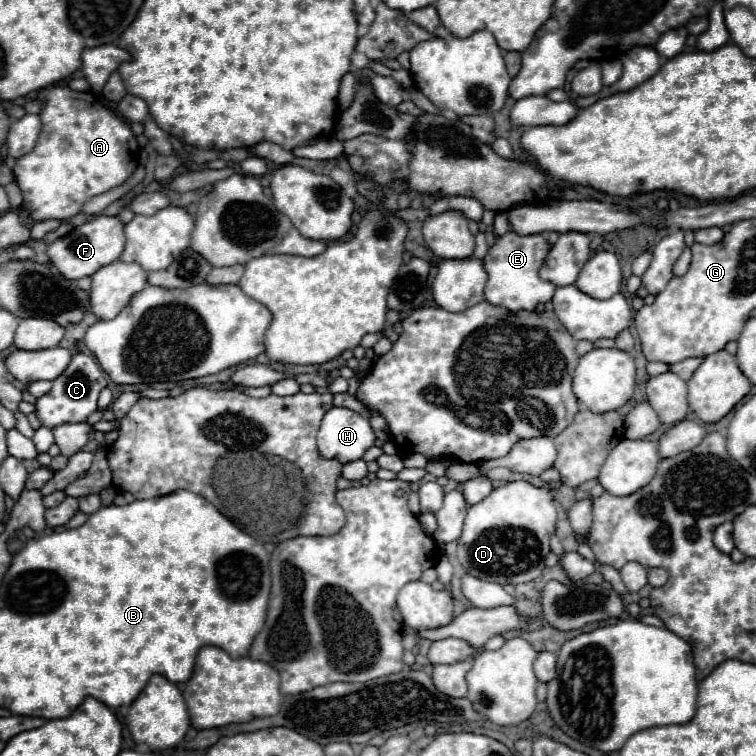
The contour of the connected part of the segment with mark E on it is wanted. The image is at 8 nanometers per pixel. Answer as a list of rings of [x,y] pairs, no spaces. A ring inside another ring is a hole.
[[[507,232],[505,236],[499,236],[495,246],[489,248],[489,254],[483,260],[485,272],[489,274],[485,286],[485,300],[493,306],[507,308],[509,312],[535,310],[537,304],[547,304],[553,298],[555,286],[539,278],[539,268],[545,262],[549,248],[551,246],[543,238],[543,234],[517,236],[515,232]]]

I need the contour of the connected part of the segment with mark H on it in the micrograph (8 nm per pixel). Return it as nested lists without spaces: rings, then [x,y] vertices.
[[[333,406],[317,432],[319,454],[327,460],[335,458],[341,464],[363,458],[365,450],[375,442],[375,432],[367,418],[349,408]]]

